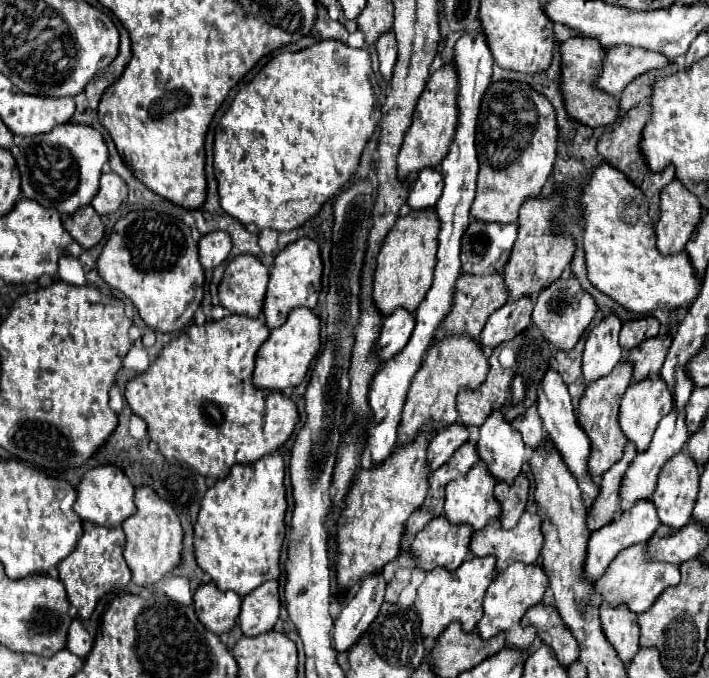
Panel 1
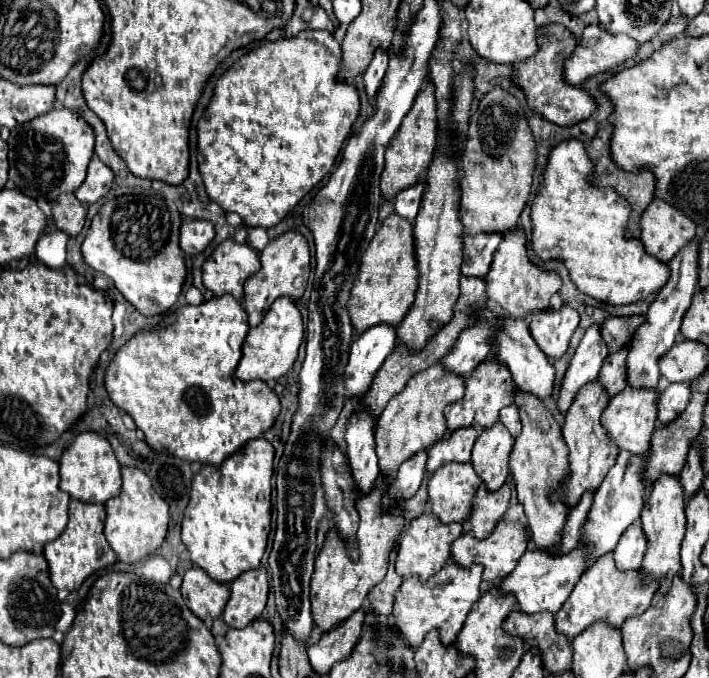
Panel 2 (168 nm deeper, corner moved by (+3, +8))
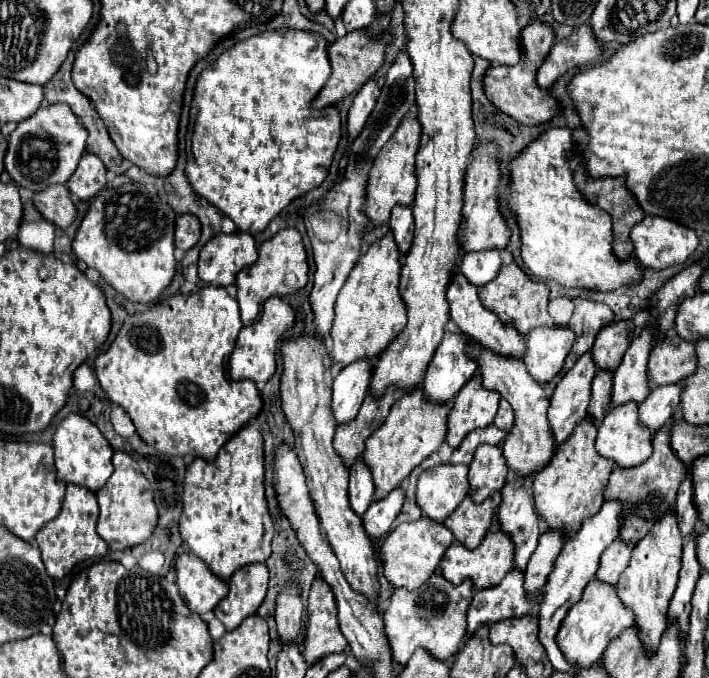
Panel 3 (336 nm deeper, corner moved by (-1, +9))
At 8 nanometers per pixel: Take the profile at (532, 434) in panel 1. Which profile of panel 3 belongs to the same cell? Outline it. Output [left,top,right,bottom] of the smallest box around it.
[494,398,514,432]

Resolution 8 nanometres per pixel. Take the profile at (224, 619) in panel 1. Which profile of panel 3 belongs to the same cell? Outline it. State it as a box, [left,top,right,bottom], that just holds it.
[176,554,228,616]

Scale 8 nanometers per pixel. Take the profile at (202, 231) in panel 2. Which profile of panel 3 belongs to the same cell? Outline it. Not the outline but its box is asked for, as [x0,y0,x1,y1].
[176,214,200,250]

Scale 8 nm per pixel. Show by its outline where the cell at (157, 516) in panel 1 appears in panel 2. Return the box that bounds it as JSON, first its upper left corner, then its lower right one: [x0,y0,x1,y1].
[104,467,168,563]

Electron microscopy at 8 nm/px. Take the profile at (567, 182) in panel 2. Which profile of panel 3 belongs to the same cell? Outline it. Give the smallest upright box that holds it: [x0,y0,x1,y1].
[510,128,644,292]

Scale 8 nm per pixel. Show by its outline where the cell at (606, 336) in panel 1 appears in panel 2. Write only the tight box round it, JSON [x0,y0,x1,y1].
[556,325,608,413]

